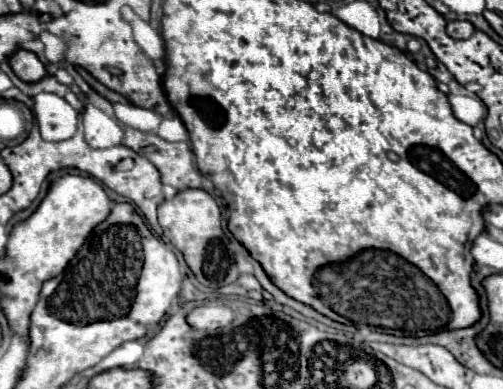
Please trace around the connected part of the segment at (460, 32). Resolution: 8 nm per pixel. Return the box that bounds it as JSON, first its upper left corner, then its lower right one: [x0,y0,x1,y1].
[446,21,476,39]

